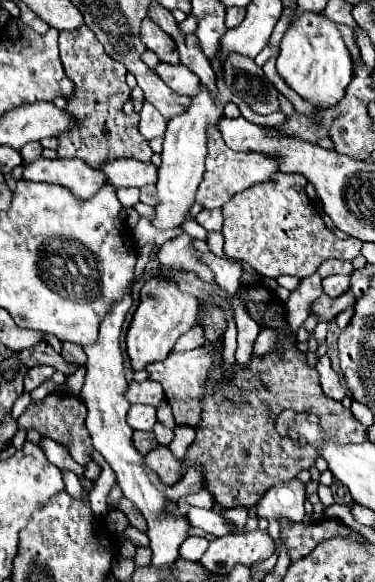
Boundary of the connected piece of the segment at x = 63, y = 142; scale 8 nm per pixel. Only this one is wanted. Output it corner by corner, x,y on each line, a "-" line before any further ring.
81,25
75,31
61,33
59,51
63,69
67,77
75,83
75,93
67,99
65,107
65,113
73,117
73,125
69,131
57,135
57,157
77,157
95,169
119,157
133,157
137,161
149,163
153,151
137,129
139,117
123,113
123,105
131,97
131,89
125,83
127,69
105,53
103,45
97,41
95,33
87,25

